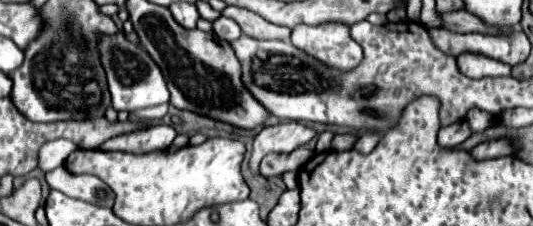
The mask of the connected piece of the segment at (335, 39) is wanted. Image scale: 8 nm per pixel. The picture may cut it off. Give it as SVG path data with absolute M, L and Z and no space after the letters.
M322 23L314 27L298 25L292 31L292 43L324 65L342 69L342 73L356 69L364 57L362 49L352 41L348 27L342 23Z

